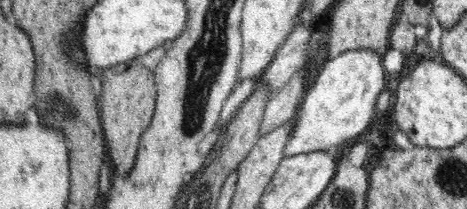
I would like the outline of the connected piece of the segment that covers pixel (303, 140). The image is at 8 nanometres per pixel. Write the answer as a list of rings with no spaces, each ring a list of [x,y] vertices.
[[[362,48],[345,51],[329,59],[312,85],[293,118],[291,137],[284,145],[284,157],[315,151],[344,148],[348,141],[369,128],[376,115],[376,103],[386,89],[383,54]]]

